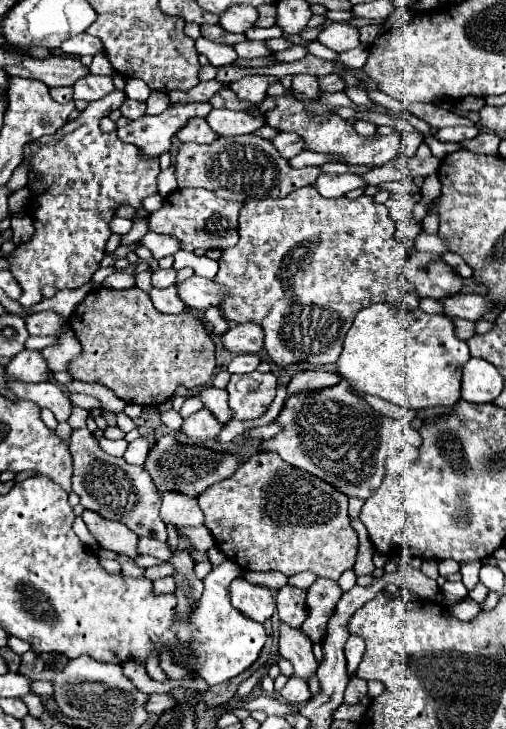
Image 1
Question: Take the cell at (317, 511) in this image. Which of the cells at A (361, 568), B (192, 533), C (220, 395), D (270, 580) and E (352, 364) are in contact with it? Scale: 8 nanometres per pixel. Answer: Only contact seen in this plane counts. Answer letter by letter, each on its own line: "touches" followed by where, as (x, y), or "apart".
A: touches (358, 542)
B: touches (209, 532)
C: apart
D: touches (267, 571)
E: apart

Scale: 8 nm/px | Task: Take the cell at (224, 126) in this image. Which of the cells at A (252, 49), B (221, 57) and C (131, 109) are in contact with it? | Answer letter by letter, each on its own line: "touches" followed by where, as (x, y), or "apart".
A: apart
B: apart
C: apart

